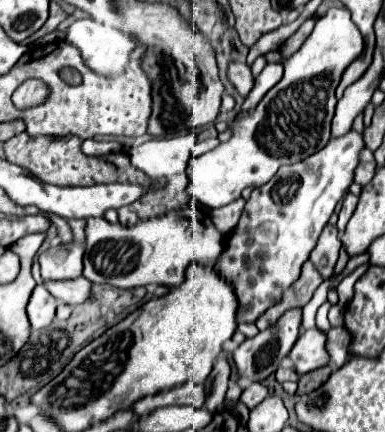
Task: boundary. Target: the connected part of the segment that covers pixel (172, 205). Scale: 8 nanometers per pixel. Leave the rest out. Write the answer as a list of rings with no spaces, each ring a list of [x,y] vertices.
[[[173,176],[165,188],[151,190],[137,202],[125,206],[119,210],[119,222],[121,224],[135,224],[139,220],[147,220],[151,216],[161,216],[169,210],[177,210],[187,204],[189,196],[185,194],[187,176]]]

